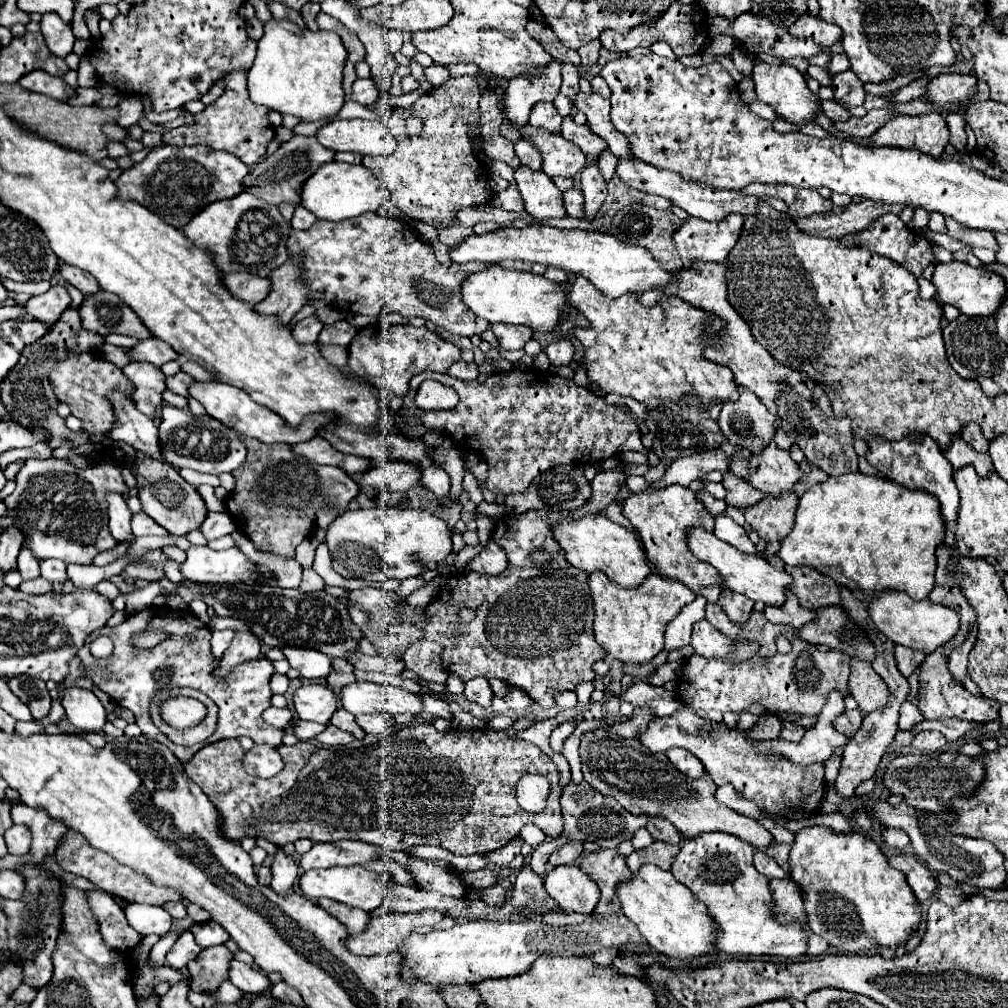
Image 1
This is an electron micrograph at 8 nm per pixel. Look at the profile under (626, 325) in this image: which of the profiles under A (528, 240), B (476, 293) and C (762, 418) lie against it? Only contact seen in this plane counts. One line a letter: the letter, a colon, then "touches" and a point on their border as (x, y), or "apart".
A: touches (600, 290)
B: touches (565, 296)
C: touches (732, 399)

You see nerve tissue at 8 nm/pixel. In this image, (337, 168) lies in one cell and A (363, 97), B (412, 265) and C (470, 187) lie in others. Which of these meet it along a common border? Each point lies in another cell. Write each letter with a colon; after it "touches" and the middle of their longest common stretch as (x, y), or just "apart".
A: apart
B: touches (346, 218)
C: touches (378, 177)

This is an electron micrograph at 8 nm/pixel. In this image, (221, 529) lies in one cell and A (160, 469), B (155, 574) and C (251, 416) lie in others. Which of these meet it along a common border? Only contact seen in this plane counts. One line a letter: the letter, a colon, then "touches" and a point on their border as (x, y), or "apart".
A: touches (202, 520)
B: apart
C: apart

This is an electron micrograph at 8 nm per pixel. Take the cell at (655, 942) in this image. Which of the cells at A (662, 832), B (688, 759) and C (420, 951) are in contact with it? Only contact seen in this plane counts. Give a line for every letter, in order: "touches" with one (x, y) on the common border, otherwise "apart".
A: apart
B: apart
C: touches (622, 910)

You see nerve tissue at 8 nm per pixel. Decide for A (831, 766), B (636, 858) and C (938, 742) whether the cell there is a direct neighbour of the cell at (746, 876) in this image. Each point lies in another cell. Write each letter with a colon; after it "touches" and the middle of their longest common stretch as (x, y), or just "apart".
A: apart
B: touches (675, 857)
C: apart

